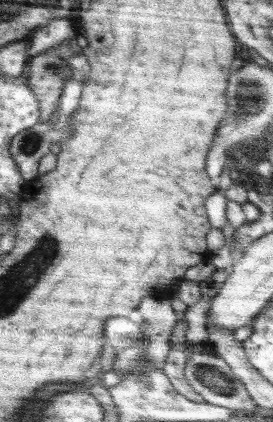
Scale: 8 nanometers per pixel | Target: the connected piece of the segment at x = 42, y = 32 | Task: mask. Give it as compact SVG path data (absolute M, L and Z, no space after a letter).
M62 17L53 19L44 27L38 27L29 36L29 57L33 58L40 53L46 53L52 47L58 47L60 43L75 38L77 34L76 25L72 20Z

